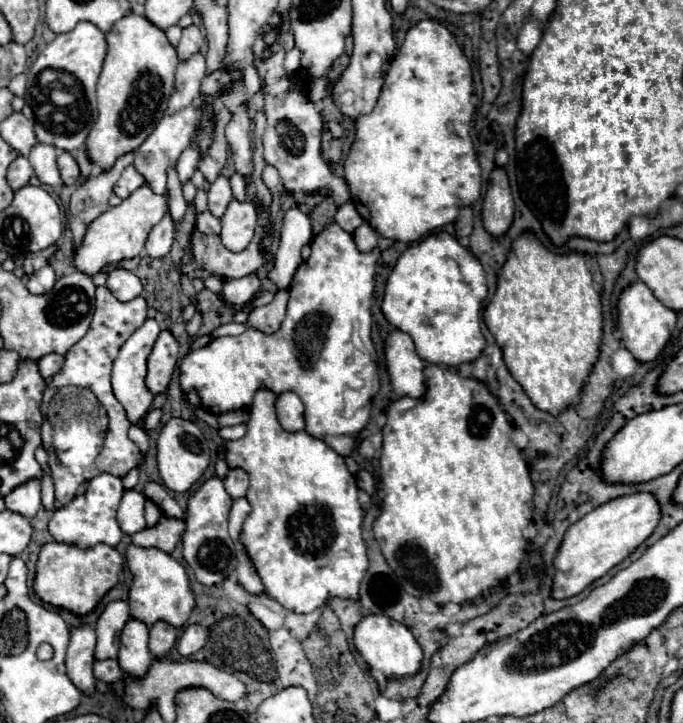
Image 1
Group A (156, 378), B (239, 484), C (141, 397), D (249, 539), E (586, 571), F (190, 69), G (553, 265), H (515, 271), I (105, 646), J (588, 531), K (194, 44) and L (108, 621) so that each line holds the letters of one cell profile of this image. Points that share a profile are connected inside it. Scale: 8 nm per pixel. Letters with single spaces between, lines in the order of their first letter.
A
B
C
D
E J
F
G H
I L
K

